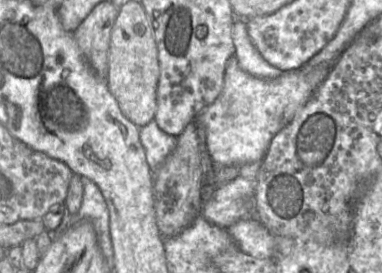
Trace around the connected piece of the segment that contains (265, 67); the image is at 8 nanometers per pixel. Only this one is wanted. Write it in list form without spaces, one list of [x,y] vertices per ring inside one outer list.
[[[236,19],[232,28],[232,40],[238,65],[244,72],[266,80],[275,79],[284,74],[261,56],[248,35],[244,19]]]

